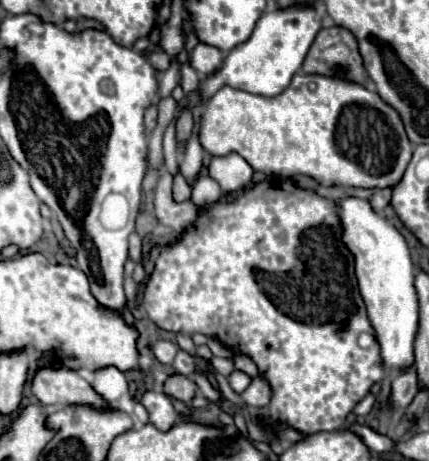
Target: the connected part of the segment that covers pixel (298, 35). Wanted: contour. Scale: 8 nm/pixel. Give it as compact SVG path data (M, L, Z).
M305 4L305 8L283 8L265 12L257 20L249 40L235 46L225 56L221 70L203 82L203 100L213 96L225 84L261 96L277 96L289 86L293 74L301 68L305 54L321 28L323 22L317 16L313 4Z

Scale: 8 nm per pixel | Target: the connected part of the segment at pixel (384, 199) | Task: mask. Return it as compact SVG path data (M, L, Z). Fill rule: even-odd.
M381 188L381 190L377 190L373 196L371 196L371 204L373 204L373 210L377 210L377 212L381 212L387 204L389 204L389 200L391 200L391 188Z

